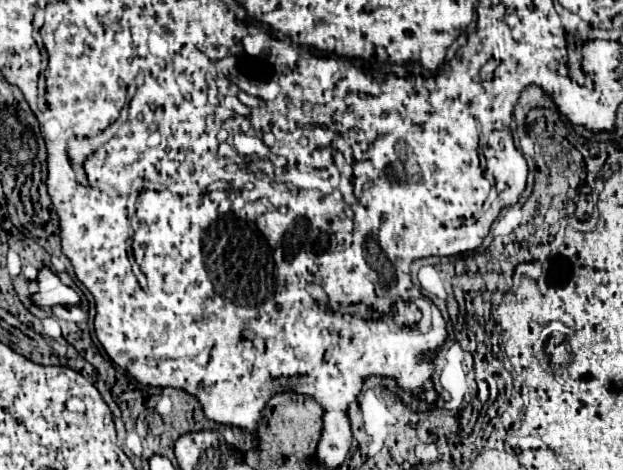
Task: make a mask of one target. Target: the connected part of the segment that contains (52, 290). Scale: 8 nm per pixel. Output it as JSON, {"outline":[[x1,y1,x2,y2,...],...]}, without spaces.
{"outline":[[44,267,40,271,40,277,38,277,38,287,40,291,32,297,36,305,40,307,52,307,52,305,78,305,78,295,66,287,56,273,52,273,48,267]]}

